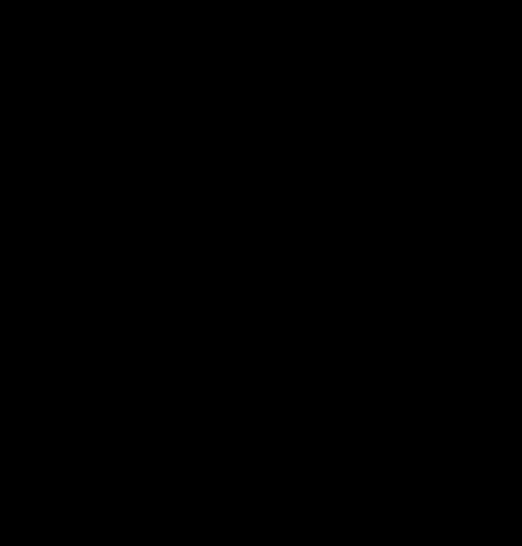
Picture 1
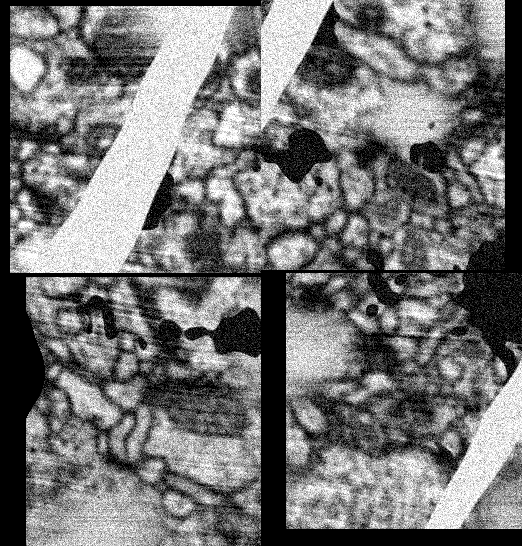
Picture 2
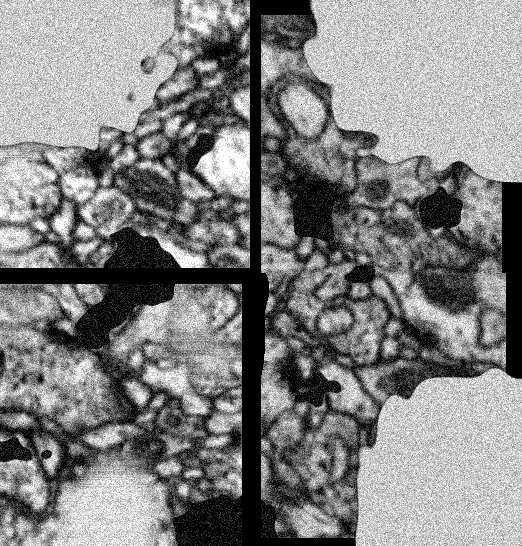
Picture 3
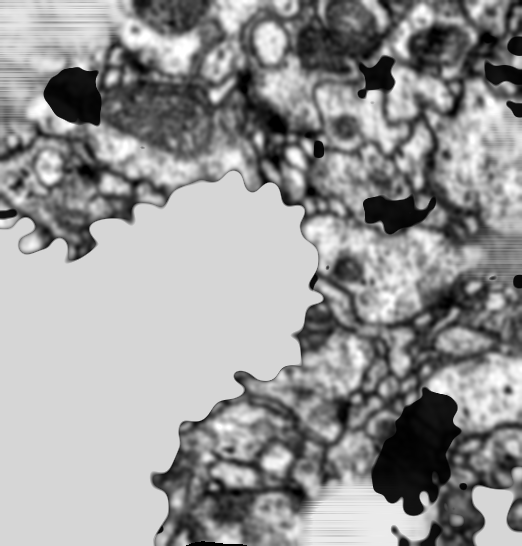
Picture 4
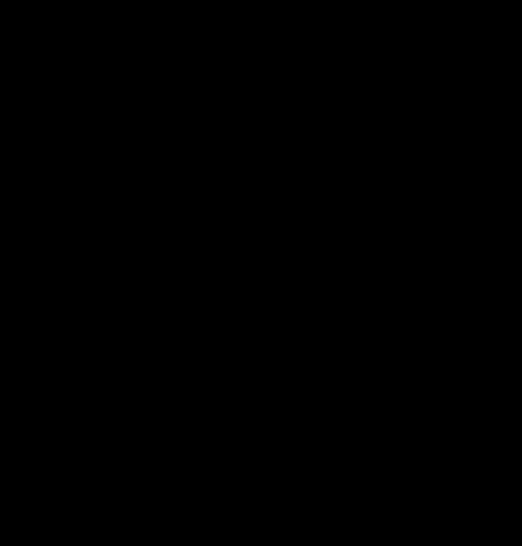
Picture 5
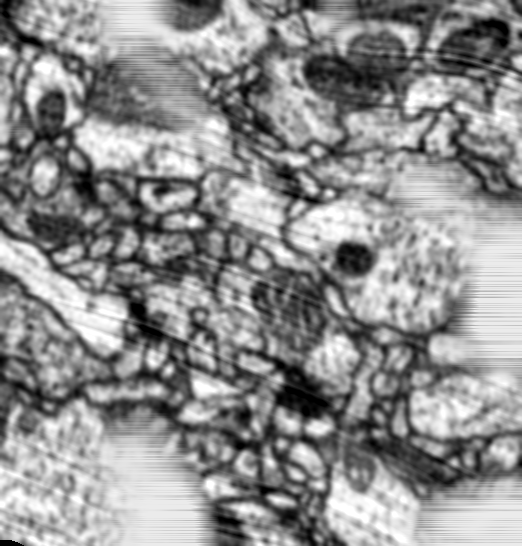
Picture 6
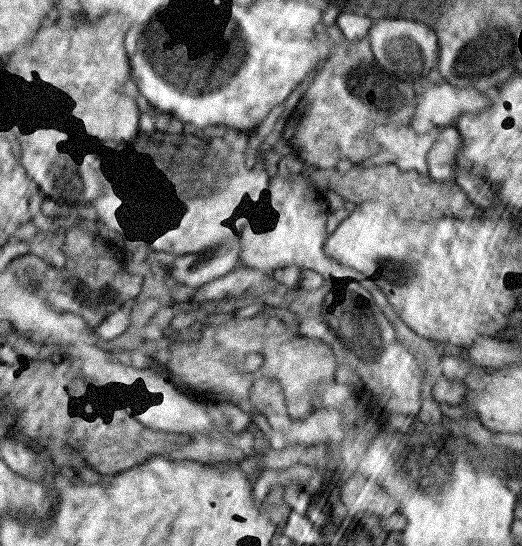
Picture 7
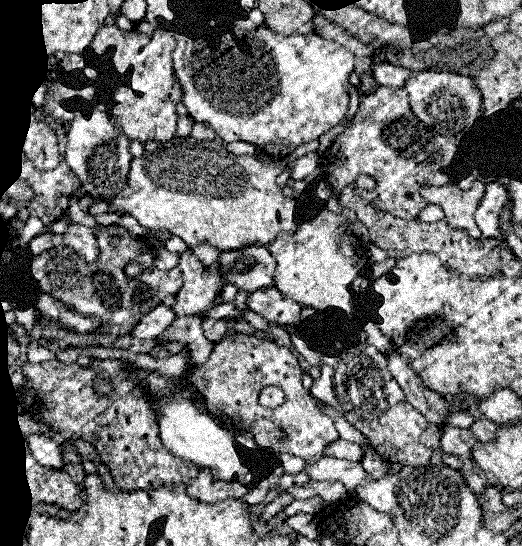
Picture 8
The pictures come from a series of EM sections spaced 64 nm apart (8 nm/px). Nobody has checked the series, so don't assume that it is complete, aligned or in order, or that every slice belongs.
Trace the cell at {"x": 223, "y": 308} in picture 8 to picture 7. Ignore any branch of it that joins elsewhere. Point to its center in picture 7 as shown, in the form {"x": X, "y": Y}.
{"x": 167, "y": 314}

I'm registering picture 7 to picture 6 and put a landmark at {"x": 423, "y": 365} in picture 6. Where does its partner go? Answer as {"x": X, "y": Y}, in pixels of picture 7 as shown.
{"x": 484, "y": 371}

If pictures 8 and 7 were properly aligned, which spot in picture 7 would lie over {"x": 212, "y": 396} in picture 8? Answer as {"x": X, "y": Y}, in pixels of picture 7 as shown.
{"x": 179, "y": 381}

